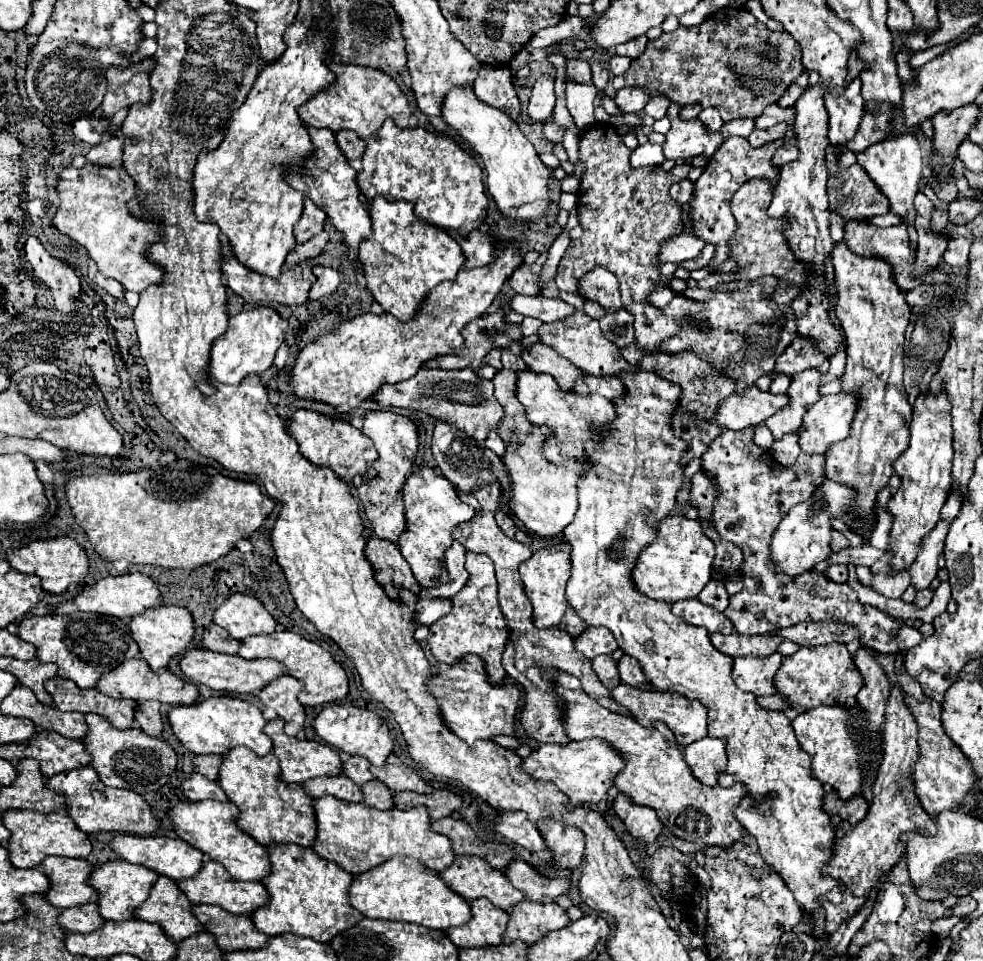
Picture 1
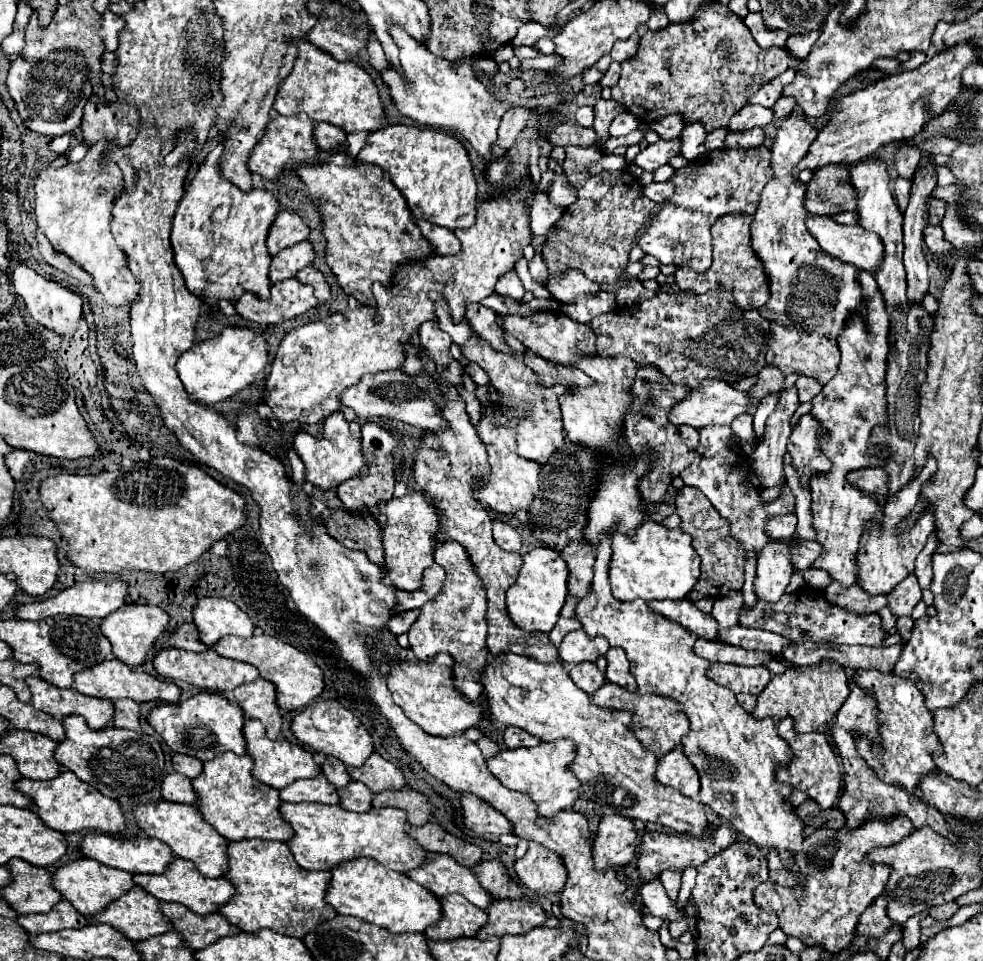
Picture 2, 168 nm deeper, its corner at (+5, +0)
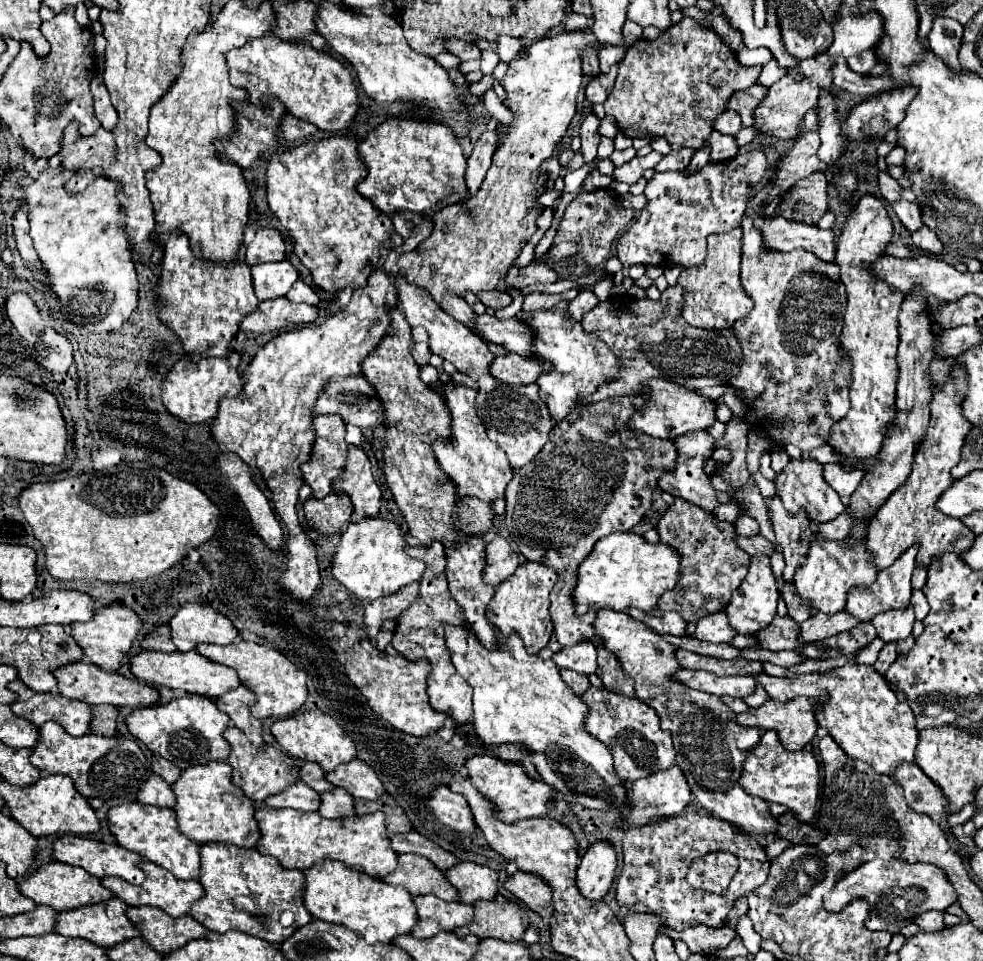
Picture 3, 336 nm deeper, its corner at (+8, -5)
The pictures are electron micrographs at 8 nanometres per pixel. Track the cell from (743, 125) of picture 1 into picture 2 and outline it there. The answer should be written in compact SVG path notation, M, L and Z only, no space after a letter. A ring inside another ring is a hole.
M724 127L724 129L714 129L712 133L708 133L708 137L706 137L706 151L714 151L714 149L720 149L720 147L724 147L724 137L726 137L726 133L728 133L728 129Z

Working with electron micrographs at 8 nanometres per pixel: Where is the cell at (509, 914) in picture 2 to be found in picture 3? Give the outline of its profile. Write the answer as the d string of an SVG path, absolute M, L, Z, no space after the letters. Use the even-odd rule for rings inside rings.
M495 898L491 902L475 902L475 918L467 926L469 934L483 938L501 938L505 942L521 940L529 928L527 914L511 900Z

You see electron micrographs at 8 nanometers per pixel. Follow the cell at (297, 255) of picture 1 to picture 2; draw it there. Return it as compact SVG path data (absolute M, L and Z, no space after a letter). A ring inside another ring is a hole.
M302 241L294 247L280 251L278 255L272 257L272 263L270 263L270 273L268 273L270 283L278 283L294 277L300 269L310 265L312 259L314 259L314 249L308 241Z

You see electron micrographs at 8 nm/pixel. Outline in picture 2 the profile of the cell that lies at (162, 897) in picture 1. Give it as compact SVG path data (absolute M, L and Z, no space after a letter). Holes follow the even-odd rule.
M132 887L120 899L112 901L104 911L86 917L94 925L110 925L130 941L148 939L172 931L172 923L160 913L160 901L144 889Z

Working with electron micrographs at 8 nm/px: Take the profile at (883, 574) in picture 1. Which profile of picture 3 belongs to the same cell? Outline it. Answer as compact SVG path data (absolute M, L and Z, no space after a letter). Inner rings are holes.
M847 610L837 614L813 614L801 624L801 640L803 642L821 642L833 634L855 628L859 622Z

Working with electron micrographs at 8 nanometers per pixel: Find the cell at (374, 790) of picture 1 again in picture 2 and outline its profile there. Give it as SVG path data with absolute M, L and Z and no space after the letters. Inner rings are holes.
M350 781L346 787L338 789L340 807L346 811L364 813L372 809L372 791L366 785L360 785L360 781Z

